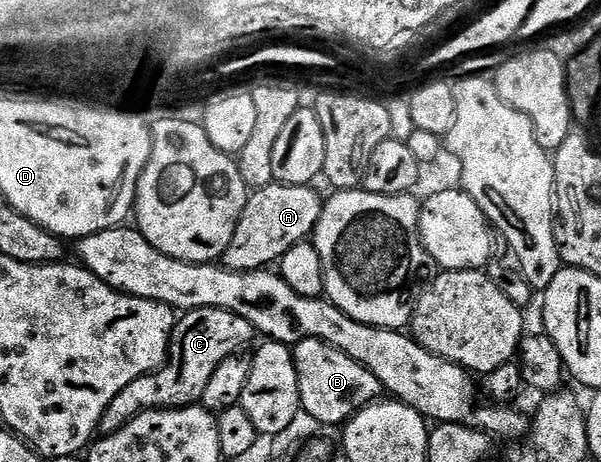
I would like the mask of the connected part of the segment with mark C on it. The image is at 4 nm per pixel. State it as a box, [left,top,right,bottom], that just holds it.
[101,308,256,435]

